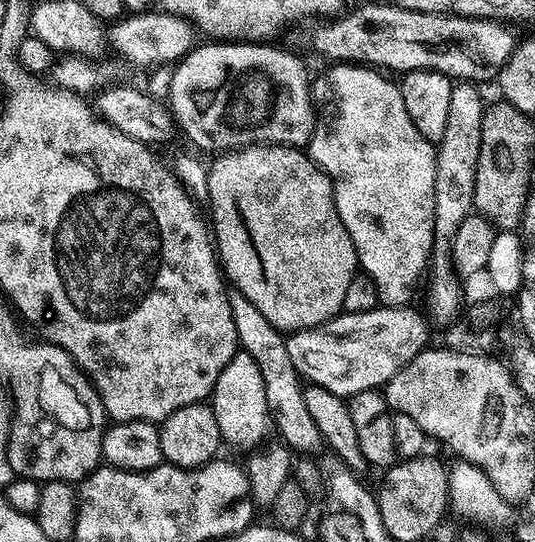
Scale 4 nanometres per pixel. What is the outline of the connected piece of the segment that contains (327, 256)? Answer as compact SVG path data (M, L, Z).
M256 144L253 146L240 146L238 150L229 150L218 155L215 163L210 163L207 172L207 196L206 201L211 202L211 214L209 222L213 227L213 241L217 247L217 257L226 281L234 289L240 290L246 299L250 301L273 324L282 332L294 332L320 326L328 322L330 318L343 310L345 291L349 288L349 280L360 269L357 248L353 248L353 240L341 224L341 216L337 212L335 203L335 184L330 176L312 160L310 153L304 152L297 146L276 146L274 144Z

